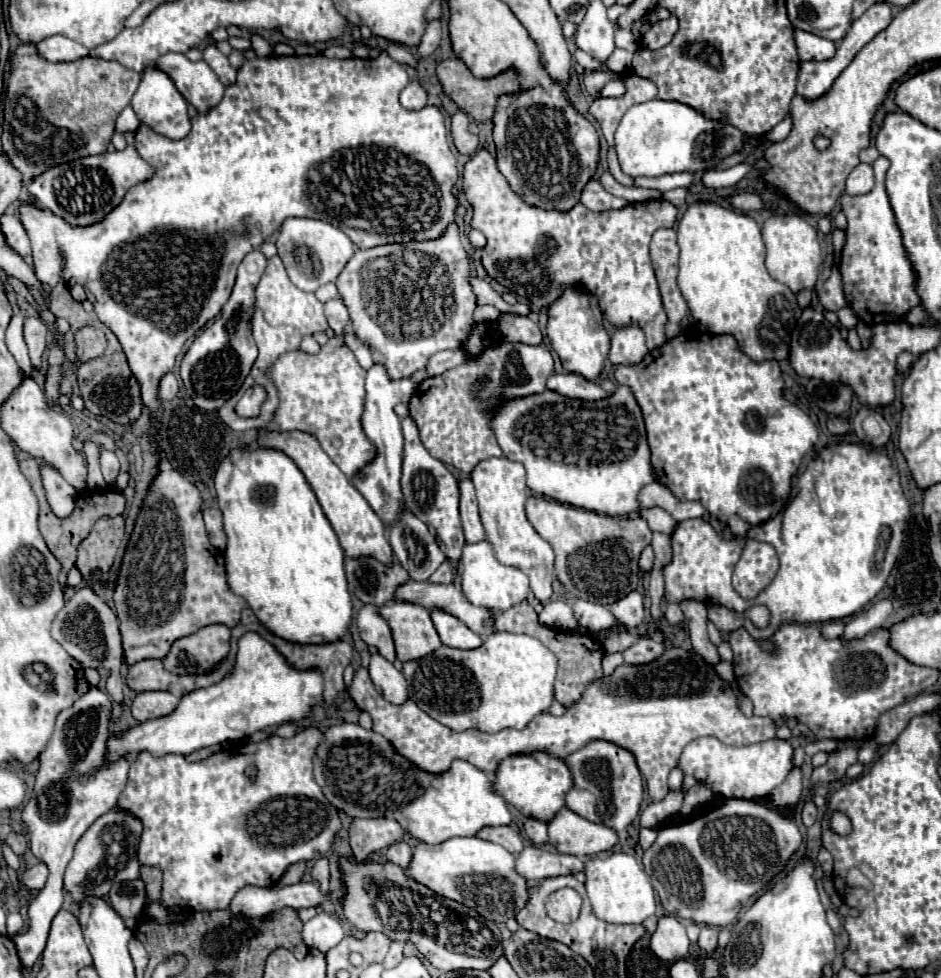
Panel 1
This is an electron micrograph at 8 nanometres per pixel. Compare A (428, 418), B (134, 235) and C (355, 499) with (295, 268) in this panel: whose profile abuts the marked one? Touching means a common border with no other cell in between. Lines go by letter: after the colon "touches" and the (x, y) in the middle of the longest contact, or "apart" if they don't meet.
A: apart
B: touches (322, 221)
C: apart

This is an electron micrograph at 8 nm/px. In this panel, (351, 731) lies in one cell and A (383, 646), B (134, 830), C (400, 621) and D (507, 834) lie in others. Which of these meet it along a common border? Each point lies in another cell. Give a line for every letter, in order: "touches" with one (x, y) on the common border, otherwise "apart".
A: apart
B: apart
C: apart
D: touches (493, 825)

